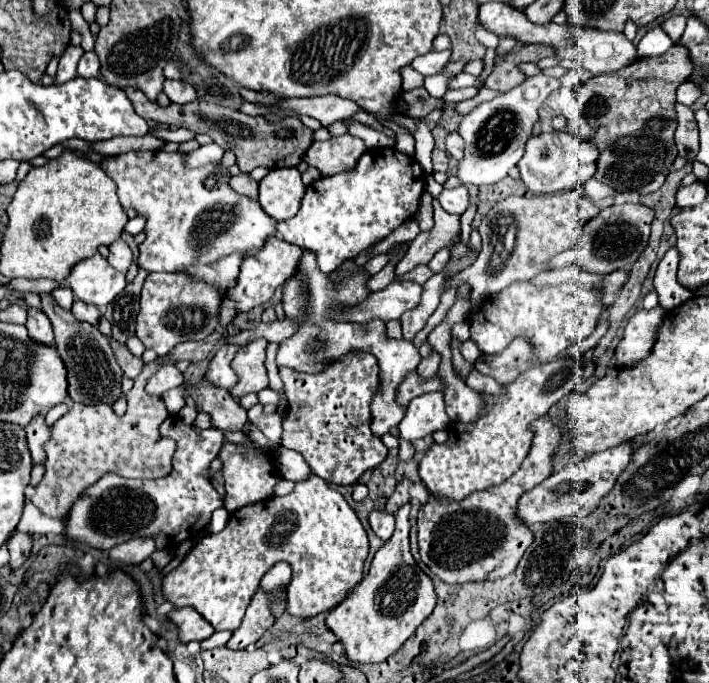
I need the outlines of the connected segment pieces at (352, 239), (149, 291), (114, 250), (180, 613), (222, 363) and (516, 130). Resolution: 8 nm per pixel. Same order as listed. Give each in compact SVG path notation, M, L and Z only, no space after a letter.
M369 149L353 171L311 183L299 213L287 221L279 221L277 233L283 241L311 251L317 267L323 273L331 273L345 259L357 257L409 221L419 207L423 191L425 173L413 157L397 149Z
M149 273L139 301L137 337L157 355L167 355L177 343L201 341L219 325L219 291L207 283L195 283L183 273Z
M119 239L119 241L109 245L109 257L107 257L107 261L117 271L127 273L129 265L131 265L131 259L133 259L133 253L131 253L131 249L129 249L129 245L125 241Z
M191 607L173 609L167 615L167 619L171 623L175 623L175 627L179 629L179 641L181 643L203 641L203 639L213 635L213 627L209 627L209 621L201 619L201 615L197 615L197 611L191 611Z
M223 345L215 357L211 359L209 363L209 371L207 371L207 379L217 385L217 387L223 387L230 390L237 383L237 375L231 370L230 362L233 359L233 355L239 351L239 345Z
M543 73L525 79L521 85L495 99L481 103L459 123L459 135L465 139L465 157L459 161L459 179L471 185L489 185L507 177L509 169L523 157L525 141L531 137L531 129L539 119L539 107L551 91L559 89L559 79L545 77Z

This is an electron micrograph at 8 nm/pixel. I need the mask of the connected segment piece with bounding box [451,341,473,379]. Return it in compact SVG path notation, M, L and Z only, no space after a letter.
M453 341L453 343L451 343L451 349L453 349L453 367L455 367L455 371L457 371L457 375L459 375L461 379L467 379L467 375L469 375L471 369L473 369L473 365L467 363L467 361L461 357L459 347L461 347L459 341Z

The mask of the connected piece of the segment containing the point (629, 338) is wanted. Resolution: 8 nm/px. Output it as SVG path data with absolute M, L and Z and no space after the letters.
M660 305L652 310L638 310L625 327L625 335L617 345L617 363L631 365L649 355L658 329L667 311Z

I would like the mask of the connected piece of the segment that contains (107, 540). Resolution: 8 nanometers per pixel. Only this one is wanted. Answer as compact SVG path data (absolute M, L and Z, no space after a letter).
M169 415L159 427L159 435L177 443L171 473L161 479L125 479L115 473L103 475L93 487L85 489L69 509L63 529L67 539L109 551L129 539L151 537L157 549L167 549L195 537L207 527L211 513L223 507L223 497L215 491L209 477L209 465L225 443L223 433L185 425L177 415Z

